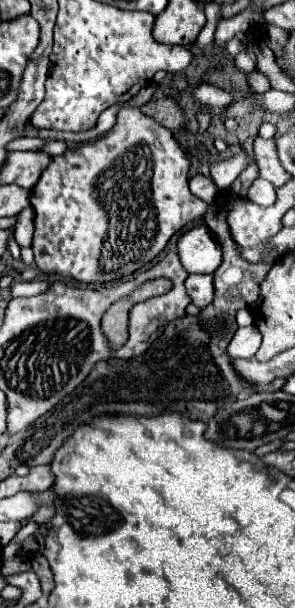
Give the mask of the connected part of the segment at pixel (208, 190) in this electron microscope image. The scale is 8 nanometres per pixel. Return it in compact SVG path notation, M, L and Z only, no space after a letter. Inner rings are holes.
M196 174L189 180L189 188L194 196L202 198L208 204L214 200L214 182L202 174Z

